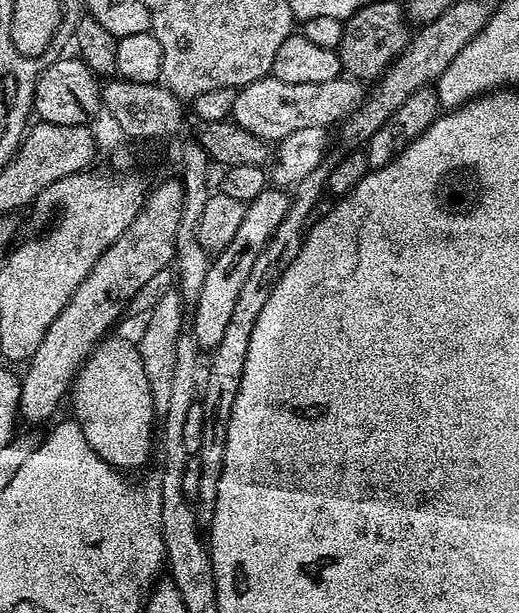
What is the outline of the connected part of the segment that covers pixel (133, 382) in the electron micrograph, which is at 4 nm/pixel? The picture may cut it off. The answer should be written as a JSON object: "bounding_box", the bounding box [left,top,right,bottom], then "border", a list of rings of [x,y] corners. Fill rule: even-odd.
{"bounding_box":[69,336,156,470],"border":[[[114,336],[106,337],[92,349],[91,355],[85,359],[83,367],[77,370],[72,380],[69,390],[69,404],[74,409],[73,418],[82,433],[85,434],[86,441],[90,448],[98,456],[115,468],[128,470],[127,468],[137,468],[143,465],[151,448],[149,440],[151,430],[155,428],[156,402],[151,397],[150,386],[147,375],[144,372],[143,359],[138,347],[132,342],[125,342]]]}

